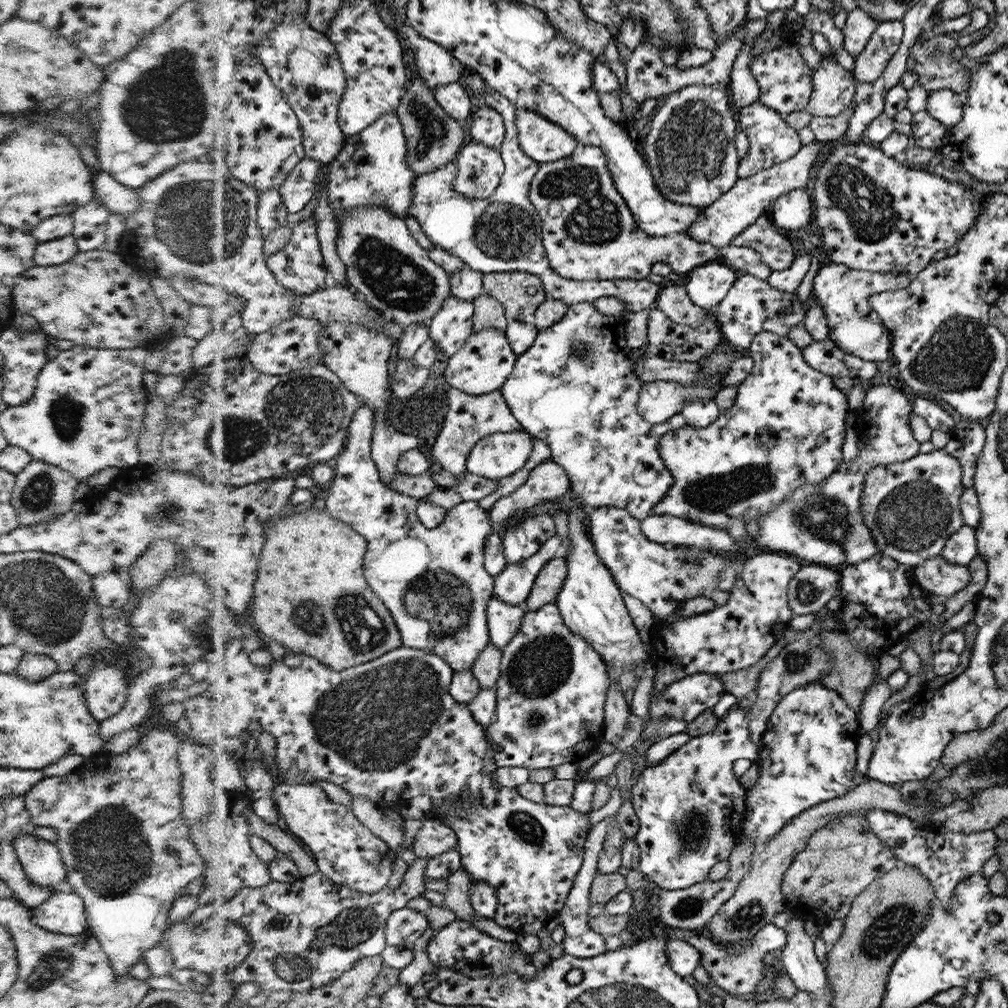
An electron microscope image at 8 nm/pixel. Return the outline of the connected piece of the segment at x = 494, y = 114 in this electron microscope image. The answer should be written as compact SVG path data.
M480 104L471 118L468 133L474 141L498 149L505 141L504 119L500 112Z

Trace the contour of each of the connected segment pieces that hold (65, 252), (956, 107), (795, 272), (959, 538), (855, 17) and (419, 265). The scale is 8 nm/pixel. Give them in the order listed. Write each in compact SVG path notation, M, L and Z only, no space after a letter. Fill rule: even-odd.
M73 233L51 241L38 243L33 259L38 266L52 266L68 262L79 250Z
M947 89L932 92L928 95L926 110L934 119L951 128L964 117L964 95Z
M783 232L791 241L794 241L797 246L797 252L794 256L794 262L786 268L786 270L772 271L770 276L767 276L767 281L770 286L781 290L782 292L796 293L796 289L800 286L802 278L806 276L810 265L811 257L801 248L800 241L795 239L794 235Z
M964 525L946 542L942 558L950 563L967 566L977 556L977 535L974 527Z
M856 6L848 13L845 26L841 30L844 33L844 48L854 58L864 50L872 33L877 29L878 21Z
M358 207L346 213L347 220L340 224L337 252L347 266L349 280L356 290L364 293L366 300L385 313L388 320L395 320L407 329L415 324L432 322L444 308L447 298L453 296L453 273L440 266L423 247L417 235L410 230L408 220L390 211L390 207Z

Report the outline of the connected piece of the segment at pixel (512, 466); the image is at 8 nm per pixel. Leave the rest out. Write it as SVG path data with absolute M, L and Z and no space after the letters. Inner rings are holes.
M526 428L491 434L473 445L468 471L498 481L524 468L533 448L534 436Z

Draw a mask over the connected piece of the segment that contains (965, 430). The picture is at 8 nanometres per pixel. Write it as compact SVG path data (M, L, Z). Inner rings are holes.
M965 419L955 423L948 436L950 440L943 450L960 460L964 469L964 486L973 488L975 468L987 437L984 422Z

